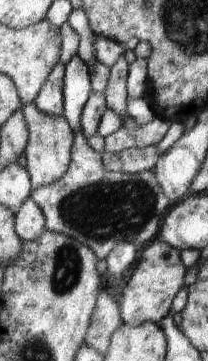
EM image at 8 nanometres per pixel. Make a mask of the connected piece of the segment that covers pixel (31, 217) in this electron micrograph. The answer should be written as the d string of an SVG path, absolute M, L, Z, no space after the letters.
M33 197L17 213L17 231L26 243L41 239L49 231L45 212Z

